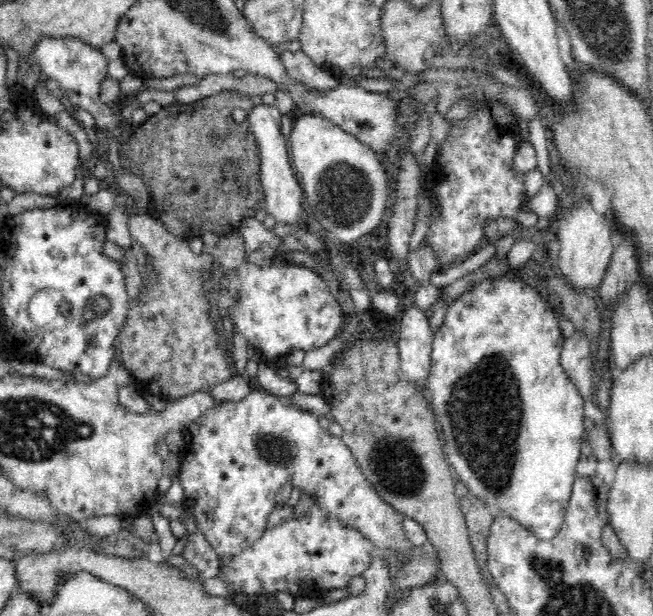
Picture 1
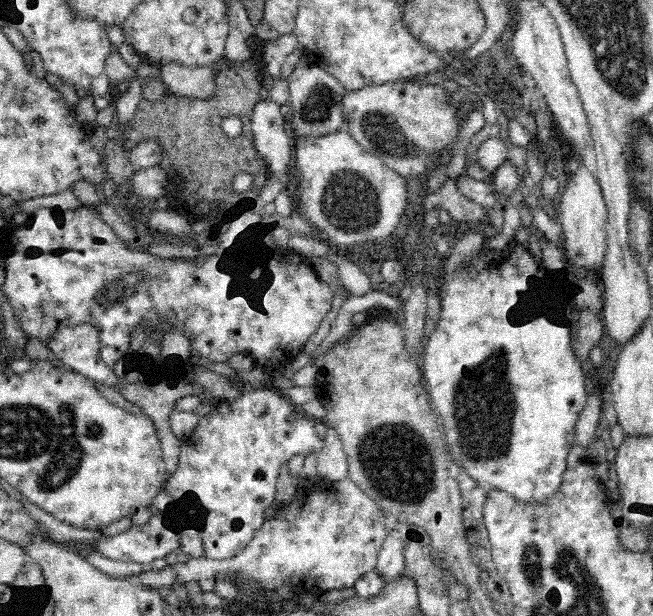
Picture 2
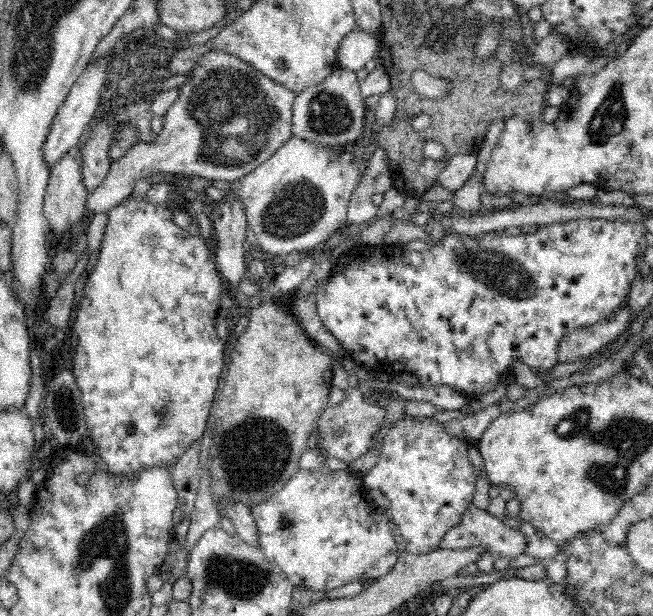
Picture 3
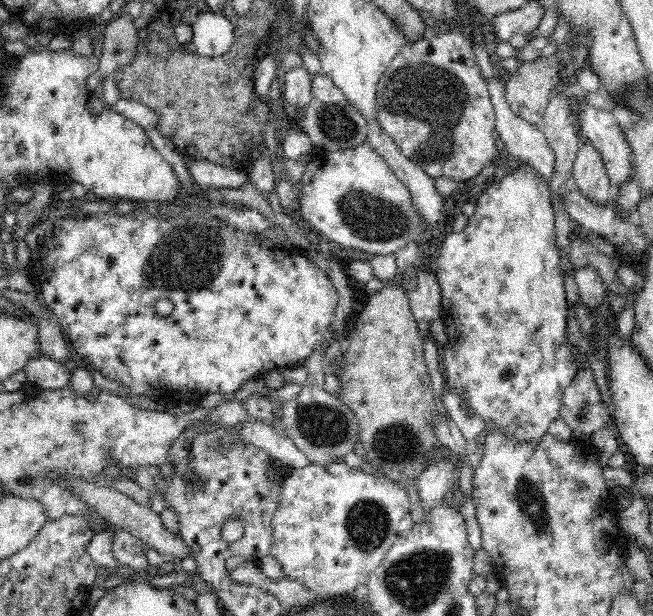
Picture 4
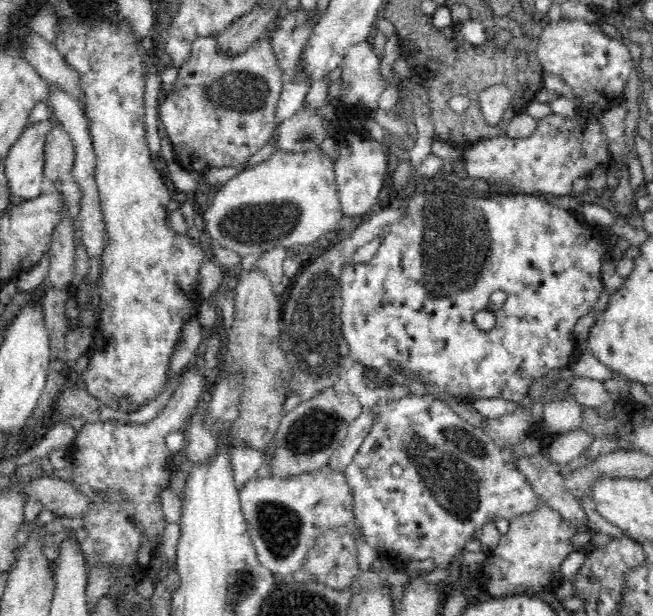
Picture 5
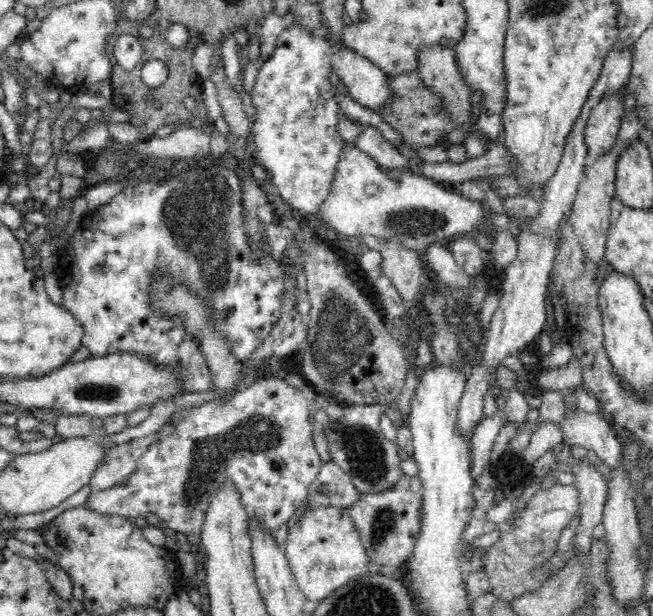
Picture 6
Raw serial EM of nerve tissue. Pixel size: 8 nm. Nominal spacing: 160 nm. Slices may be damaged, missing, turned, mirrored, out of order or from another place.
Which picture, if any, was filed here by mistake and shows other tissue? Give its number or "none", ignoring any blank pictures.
none

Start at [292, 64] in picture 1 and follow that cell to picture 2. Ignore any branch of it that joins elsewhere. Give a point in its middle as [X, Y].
[318, 101]

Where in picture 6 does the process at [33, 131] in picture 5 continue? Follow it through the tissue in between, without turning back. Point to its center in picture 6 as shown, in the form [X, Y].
[638, 179]

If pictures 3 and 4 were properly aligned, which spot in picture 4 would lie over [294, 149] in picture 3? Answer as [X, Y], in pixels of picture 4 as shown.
[358, 149]

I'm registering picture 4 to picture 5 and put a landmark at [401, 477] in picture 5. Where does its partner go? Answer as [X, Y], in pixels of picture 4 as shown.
[251, 477]

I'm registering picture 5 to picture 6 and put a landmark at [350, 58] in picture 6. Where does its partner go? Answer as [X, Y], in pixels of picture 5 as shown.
[302, 58]

